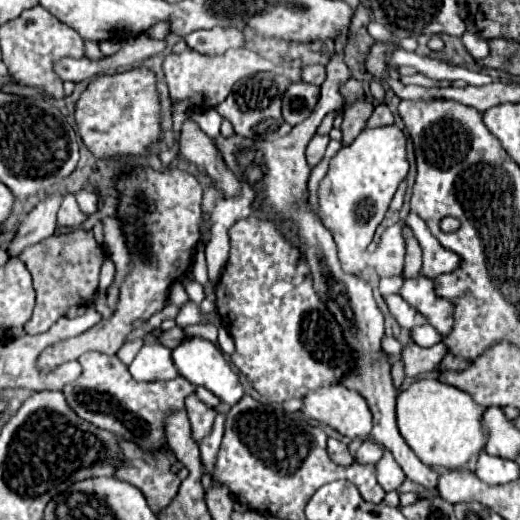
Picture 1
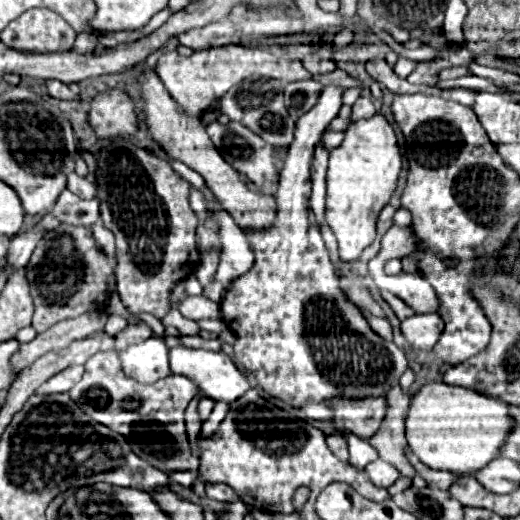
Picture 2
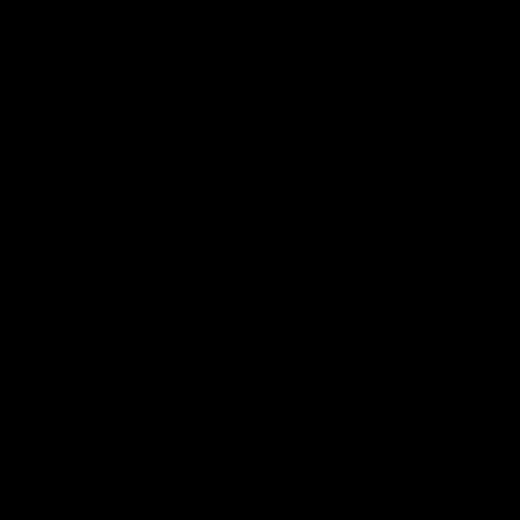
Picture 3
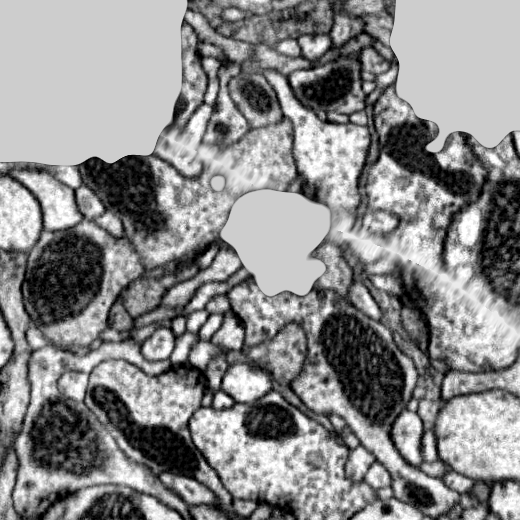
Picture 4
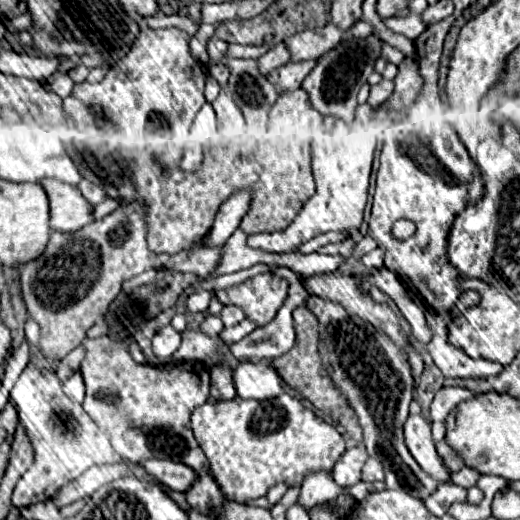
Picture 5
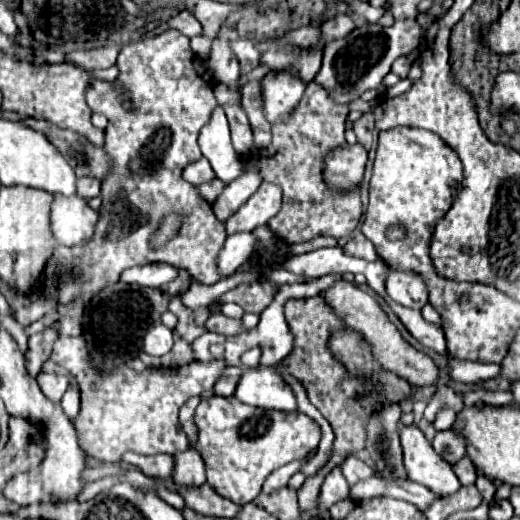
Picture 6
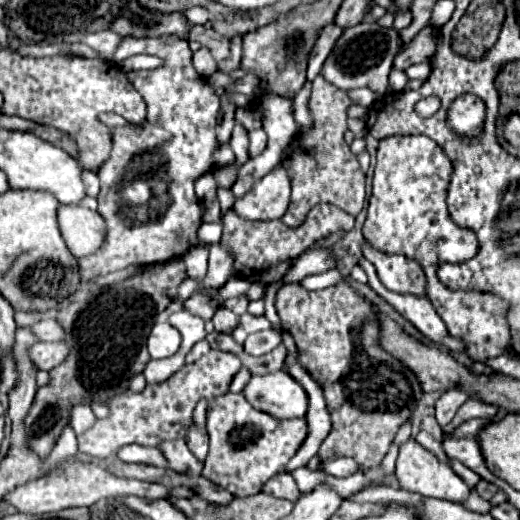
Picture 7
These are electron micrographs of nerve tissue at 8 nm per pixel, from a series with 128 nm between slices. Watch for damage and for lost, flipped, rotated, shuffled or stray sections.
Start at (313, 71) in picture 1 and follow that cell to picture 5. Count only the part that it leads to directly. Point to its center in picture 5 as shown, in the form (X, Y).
(310, 46)

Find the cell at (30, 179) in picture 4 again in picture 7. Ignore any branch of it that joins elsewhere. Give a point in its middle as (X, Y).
(83, 230)

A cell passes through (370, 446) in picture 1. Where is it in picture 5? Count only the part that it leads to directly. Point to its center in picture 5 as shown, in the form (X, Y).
(349, 469)

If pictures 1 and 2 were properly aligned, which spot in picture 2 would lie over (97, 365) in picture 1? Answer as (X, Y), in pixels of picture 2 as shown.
(97, 365)

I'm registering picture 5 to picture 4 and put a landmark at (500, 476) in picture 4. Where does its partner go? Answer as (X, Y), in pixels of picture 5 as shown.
(501, 471)

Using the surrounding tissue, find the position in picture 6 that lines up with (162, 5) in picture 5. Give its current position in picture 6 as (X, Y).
(169, 4)

